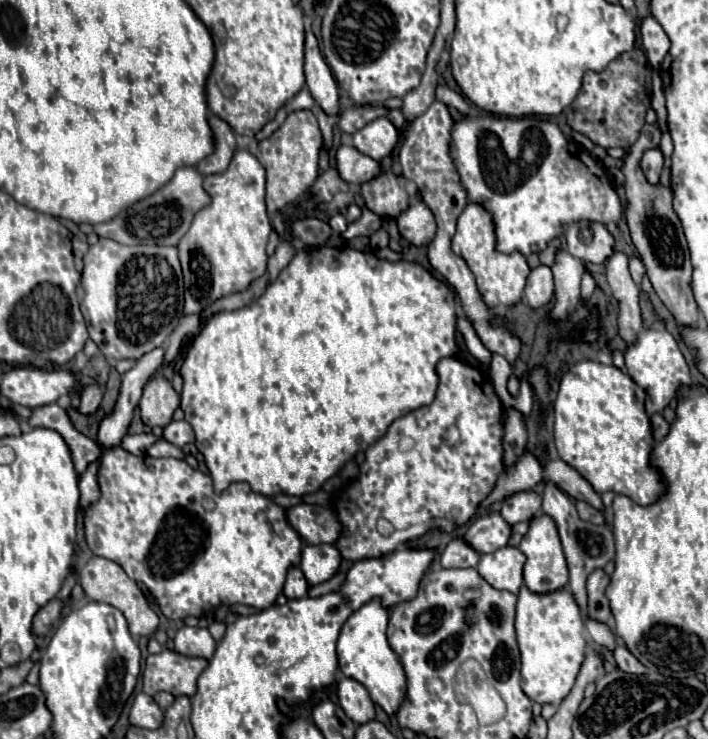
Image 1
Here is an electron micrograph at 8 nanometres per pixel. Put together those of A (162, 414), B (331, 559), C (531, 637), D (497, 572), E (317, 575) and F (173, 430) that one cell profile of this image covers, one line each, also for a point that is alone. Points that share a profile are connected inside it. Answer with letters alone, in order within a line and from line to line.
A
B E
C
D
F

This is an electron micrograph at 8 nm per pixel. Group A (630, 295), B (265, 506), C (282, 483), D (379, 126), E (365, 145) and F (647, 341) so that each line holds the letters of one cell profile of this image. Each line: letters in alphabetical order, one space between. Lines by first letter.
A
B
C
D E
F

